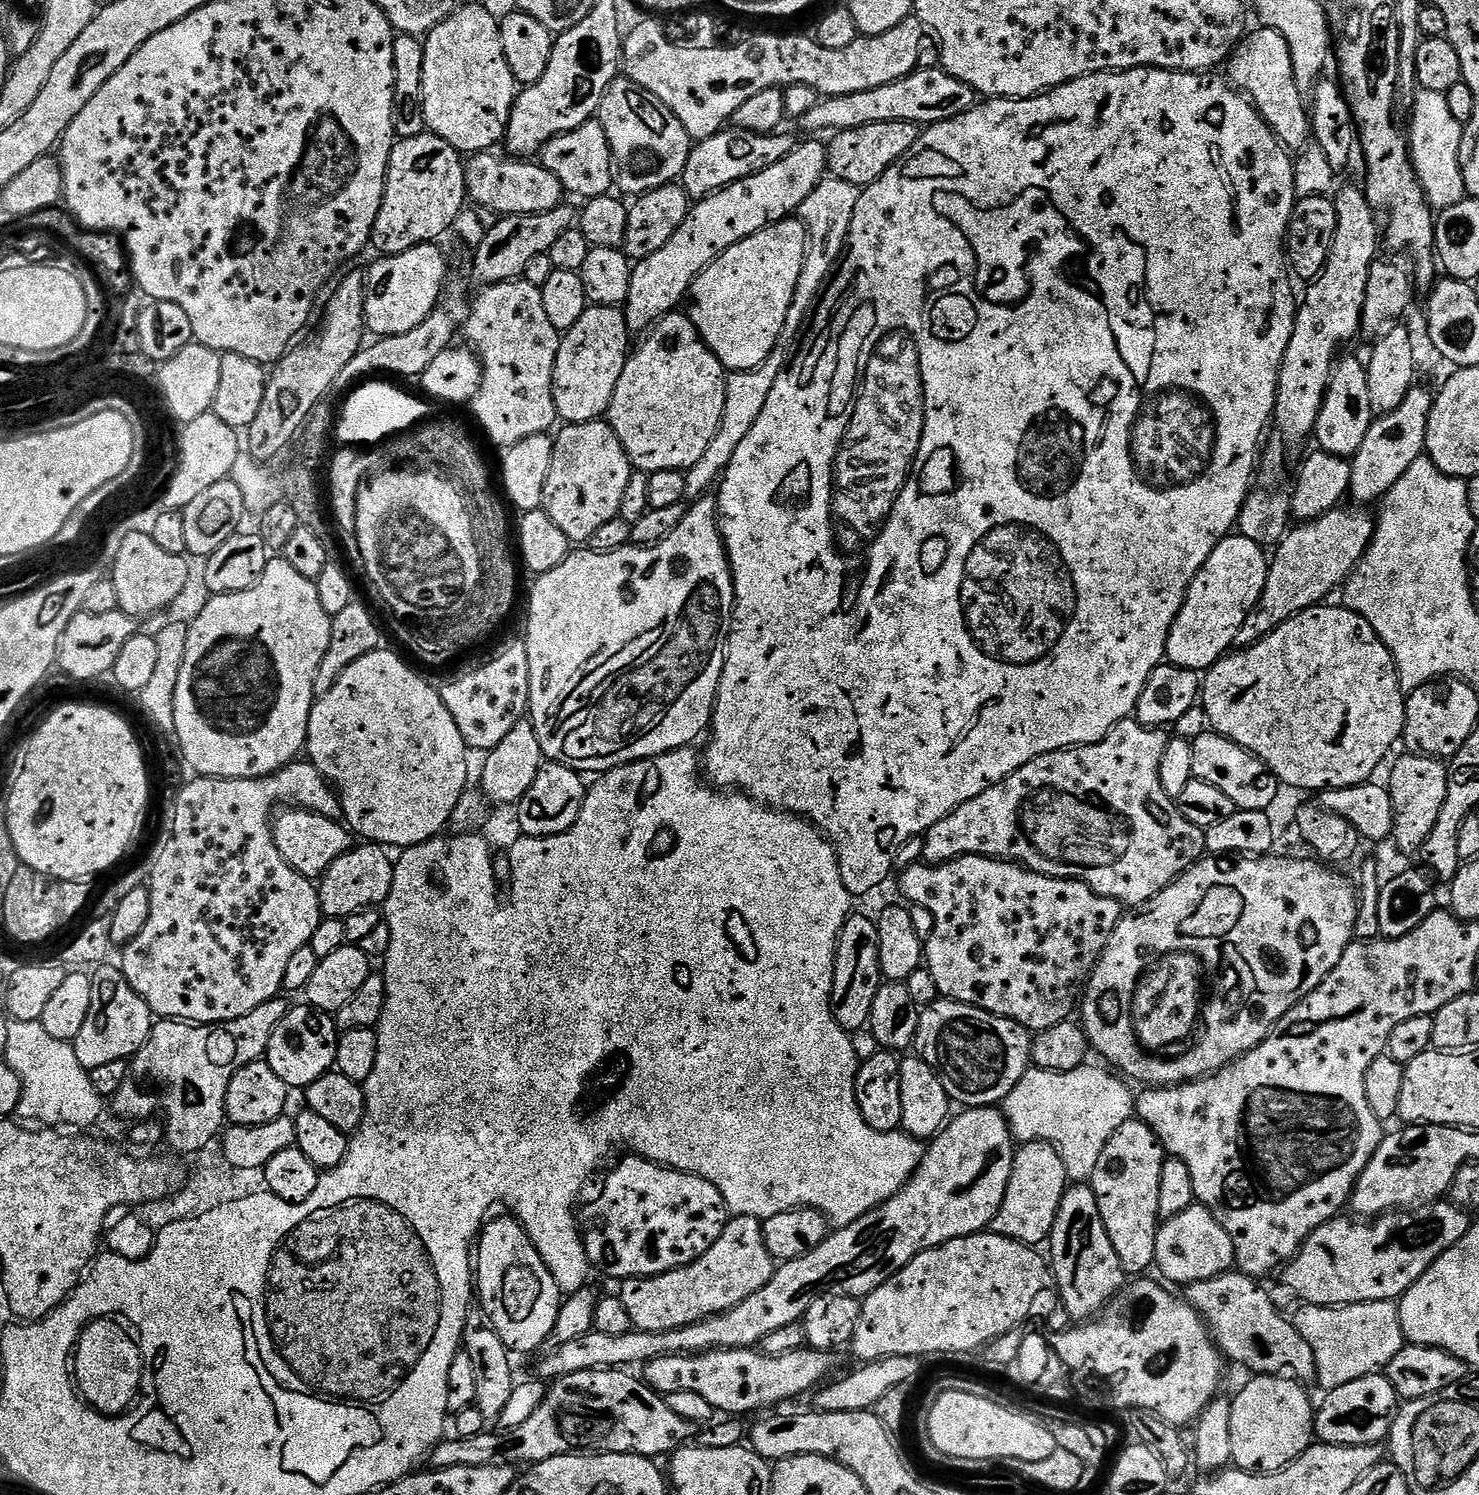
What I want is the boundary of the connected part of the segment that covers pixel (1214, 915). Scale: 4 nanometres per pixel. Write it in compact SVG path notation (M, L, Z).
M1265 854L1259 858L1240 858L1237 859L1237 864L1232 864L1229 868L1223 868L1220 865L1223 863L1216 858L1201 859L1181 874L1170 887L1159 892L1139 910L1128 914L1132 916L1125 915L1120 919L1114 934L1108 940L1106 950L1092 969L1091 977L1082 992L1082 1003L1078 1008L1084 1033L1087 1034L1088 1043L1094 1049L1095 1055L1097 1052L1098 1055L1105 1056L1109 1060L1107 1063L1117 1073L1125 1077L1133 1076L1140 1086L1186 1084L1189 1080L1199 1080L1201 1076L1209 1076L1211 1072L1217 1072L1227 1066L1230 1061L1254 1050L1254 1046L1258 1046L1268 1037L1272 1027L1284 1017L1285 1013L1291 1010L1302 997L1309 996L1327 978L1330 970L1338 966L1342 954L1354 940L1357 889L1353 881L1339 876L1336 873L1339 871L1315 859L1312 859L1313 861L1287 860L1284 856L1276 855Z

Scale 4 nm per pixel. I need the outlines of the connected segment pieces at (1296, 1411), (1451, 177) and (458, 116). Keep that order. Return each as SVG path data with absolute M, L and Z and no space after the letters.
M1257 1376L1251 1377L1252 1381L1241 1390L1237 1396L1231 1397L1232 1409L1230 1410L1230 1439L1233 1450L1232 1464L1240 1468L1243 1472L1281 1472L1287 1464L1292 1464L1302 1453L1311 1448L1314 1443L1314 1400L1308 1397L1308 1392L1303 1383L1298 1380L1288 1380L1285 1376Z
M1421 91L1419 95L1412 104L1412 121L1406 127L1412 171L1427 189L1427 199L1433 205L1454 204L1462 196L1460 168L1456 161L1462 124L1460 120L1456 121L1451 106L1444 101L1445 93Z
M468 4L465 8L457 10L453 16L445 15L440 23L428 33L423 41L424 45L424 61L422 62L422 106L424 107L424 126L427 131L434 133L438 138L442 138L446 142L450 142L450 146L454 146L462 154L484 154L492 148L496 143L505 139L508 131L508 119L512 113L512 106L516 102L518 95L518 85L514 74L510 70L510 66L506 62L506 54L502 54L502 38L500 37L500 22L488 8L483 8L480 4Z

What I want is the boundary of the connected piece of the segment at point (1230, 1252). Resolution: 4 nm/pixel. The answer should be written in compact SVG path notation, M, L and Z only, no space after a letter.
M1193 1202L1186 1210L1182 1210L1182 1214L1161 1223L1156 1235L1155 1267L1160 1268L1165 1276L1163 1279L1169 1285L1187 1286L1218 1278L1223 1272L1233 1271L1235 1263L1234 1242L1230 1242L1230 1234L1218 1226L1218 1218L1214 1218L1204 1204Z

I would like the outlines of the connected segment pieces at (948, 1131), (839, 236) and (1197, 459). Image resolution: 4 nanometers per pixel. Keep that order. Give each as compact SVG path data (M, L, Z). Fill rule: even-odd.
M999 1107L964 1108L961 1113L961 1116L953 1115L944 1125L944 1129L927 1145L920 1164L912 1172L912 1177L900 1187L898 1194L858 1218L858 1222L845 1228L836 1228L819 1246L811 1248L802 1258L783 1261L773 1271L770 1282L766 1282L766 1286L762 1286L758 1294L750 1294L746 1302L738 1302L738 1306L722 1314L669 1332L633 1330L621 1334L619 1338L595 1330L587 1332L582 1338L574 1338L574 1342L555 1345L551 1349L553 1352L545 1351L544 1361L537 1366L535 1375L545 1382L551 1382L570 1374L624 1370L629 1367L627 1364L643 1366L659 1356L698 1356L714 1348L756 1348L764 1341L766 1334L774 1334L774 1330L782 1330L782 1326L803 1321L810 1302L819 1296L833 1292L843 1296L866 1297L878 1290L882 1282L898 1274L898 1270L906 1267L918 1254L942 1246L954 1238L973 1236L975 1232L985 1231L991 1225L992 1219L999 1214L1002 1198L1006 1198L1006 1186L1012 1173L1014 1137L1008 1117Z
M825 178L802 202L798 219L803 222L804 230L808 233L808 247L804 250L802 274L798 278L792 305L786 314L786 322L782 326L779 346L772 351L770 358L766 358L766 362L762 362L760 368L749 372L734 372L727 377L726 406L720 428L710 442L706 454L702 454L702 458L698 458L698 462L687 473L689 497L699 498L709 495L713 491L714 485L724 475L730 458L734 458L734 450L738 450L738 442L742 442L742 438L746 438L746 434L750 434L750 426L754 426L754 422L758 422L758 414L762 414L762 406L766 406L766 398L770 398L770 390L774 390L774 382L780 371L786 366L786 355L784 356L783 348L790 347L789 349L791 349L797 343L802 325L809 315L816 297L820 295L820 289L824 287L848 242L850 222L854 214L854 206L858 206L860 193L861 189L855 188L850 182Z
M1144 384L1140 388L1140 400L1136 400L1132 424L1128 424L1128 464L1132 464L1136 484L1144 484L1148 492L1180 492L1180 488L1192 488L1192 484L1200 484L1212 472L1216 448L1220 448L1220 420L1216 420L1216 408L1208 404L1204 392L1184 388L1184 384L1164 384L1164 388L1148 388Z

